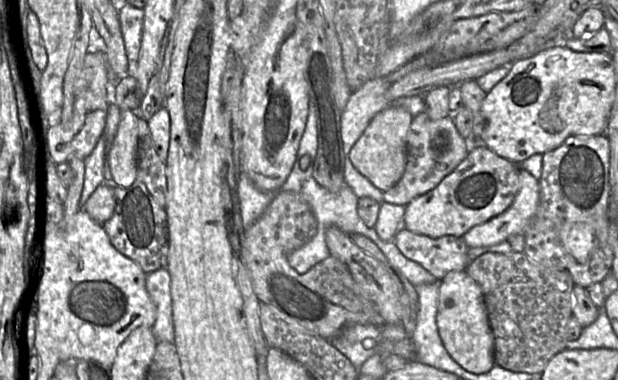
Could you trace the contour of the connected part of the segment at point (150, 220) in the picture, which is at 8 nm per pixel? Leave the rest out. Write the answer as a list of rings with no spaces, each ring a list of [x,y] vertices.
[[[104,179],[104,183],[112,187],[116,203],[113,215],[102,224],[111,244],[121,254],[136,262],[147,274],[166,267],[169,240],[164,207],[149,193],[141,180],[136,179],[129,187],[118,186],[112,180]]]

